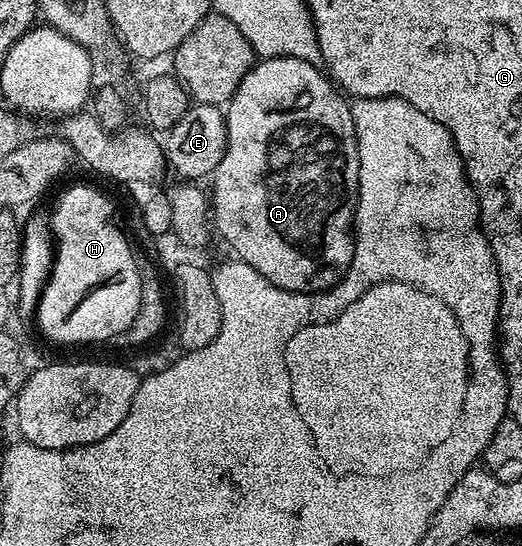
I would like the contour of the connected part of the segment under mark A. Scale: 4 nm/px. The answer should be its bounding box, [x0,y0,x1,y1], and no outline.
[211,57,357,291]

